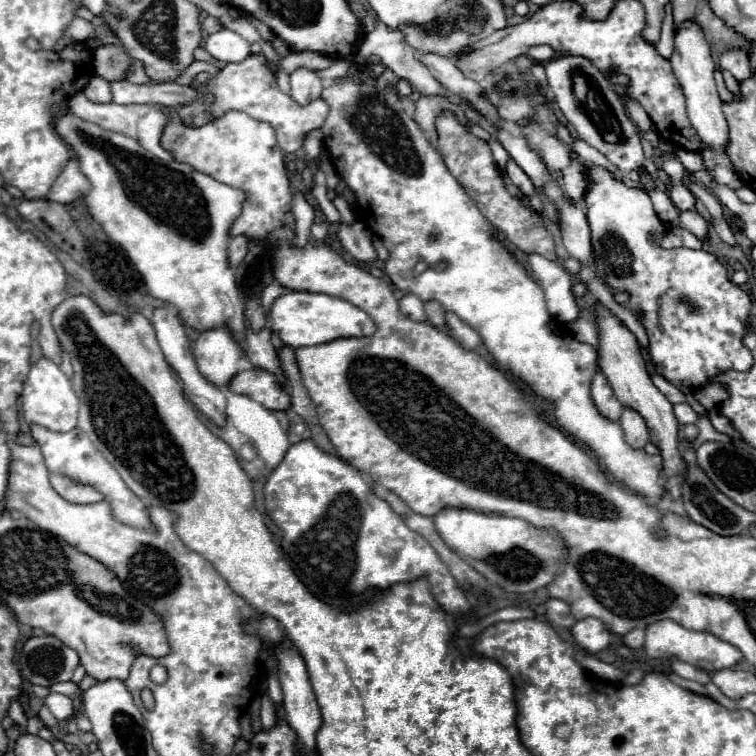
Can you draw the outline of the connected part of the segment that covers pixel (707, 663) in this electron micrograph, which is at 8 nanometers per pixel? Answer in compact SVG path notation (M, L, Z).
M661 619L661 621L655 621L647 627L647 639L645 639L643 649L645 649L649 659L667 659L673 655L673 657L687 661L699 669L709 671L709 673L719 671L719 669L727 669L727 667L735 667L743 659L743 653L735 645L731 645L731 643L727 643L727 641L723 641L717 635L707 633L707 631L685 629L683 625L679 625L671 619Z

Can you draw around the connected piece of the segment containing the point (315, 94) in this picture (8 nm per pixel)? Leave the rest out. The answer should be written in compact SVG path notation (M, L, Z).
M301 67L301 69L295 69L289 77L291 77L291 97L299 105L307 105L313 99L321 97L323 81L317 77L315 71Z

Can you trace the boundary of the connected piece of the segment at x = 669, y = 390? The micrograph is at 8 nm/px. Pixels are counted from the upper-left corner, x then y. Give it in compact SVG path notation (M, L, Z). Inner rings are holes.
M651 375L653 377L653 383L657 385L657 389L671 401L671 403L685 403L687 401L687 395L677 387L677 385L673 385L673 383L669 383L665 377L661 377L661 375Z

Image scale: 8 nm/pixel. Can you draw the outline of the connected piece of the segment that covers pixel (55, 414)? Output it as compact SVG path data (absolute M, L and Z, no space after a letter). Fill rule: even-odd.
M41 359L31 367L29 377L25 381L21 393L21 409L27 423L37 423L51 431L71 431L77 427L79 397L73 391L71 379L59 369L59 365L49 359Z

